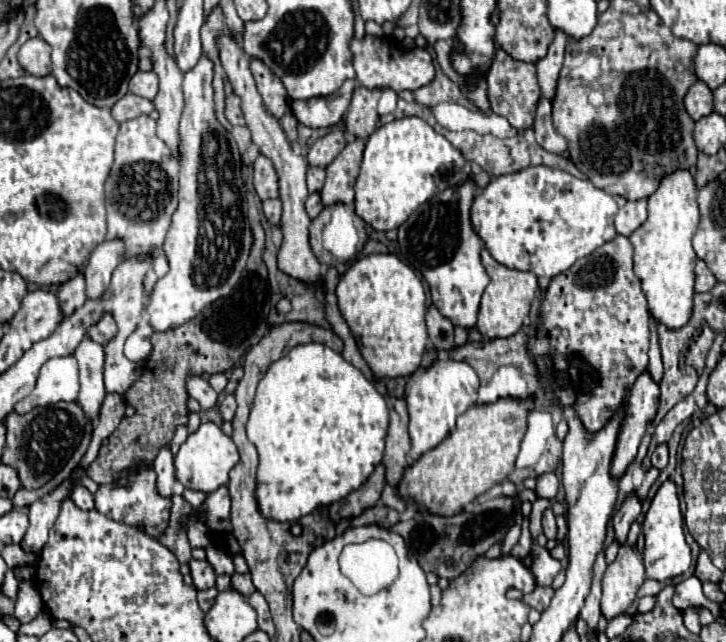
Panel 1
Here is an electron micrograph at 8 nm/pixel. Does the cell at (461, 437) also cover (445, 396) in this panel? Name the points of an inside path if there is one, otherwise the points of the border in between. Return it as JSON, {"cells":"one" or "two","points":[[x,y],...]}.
{"cells":"two","points":[[412,462],[418,460],[428,450],[432,450],[432,448],[441,444],[455,430],[457,419],[470,406],[477,403]]}

